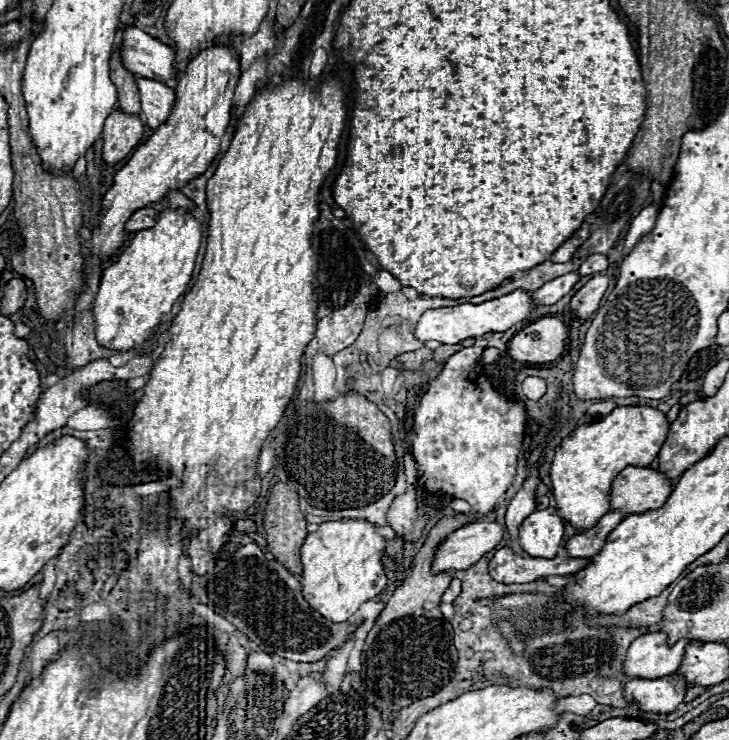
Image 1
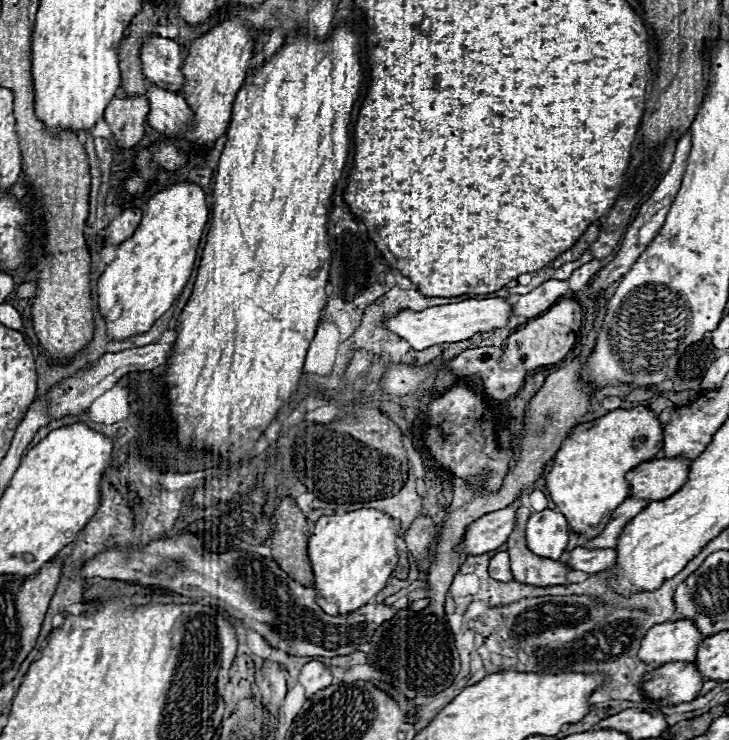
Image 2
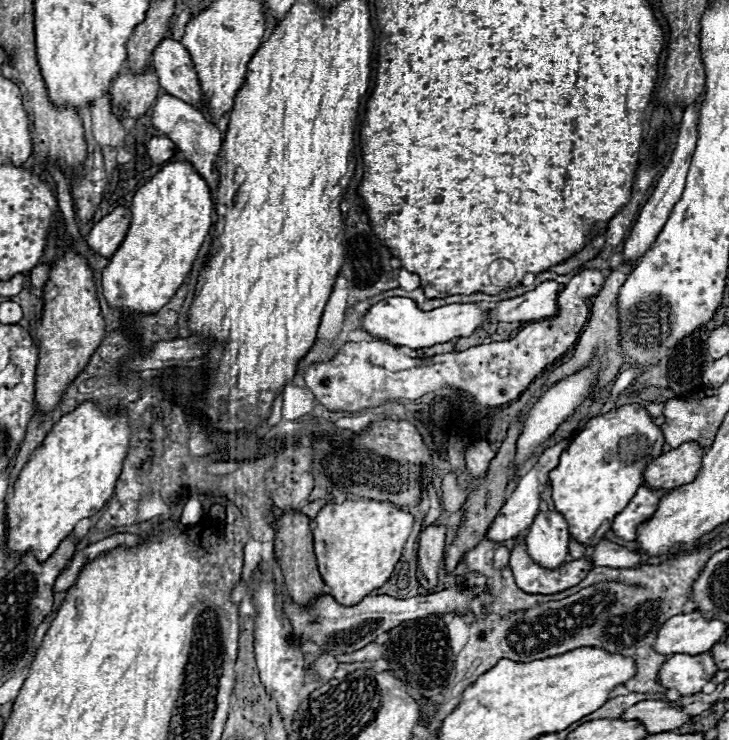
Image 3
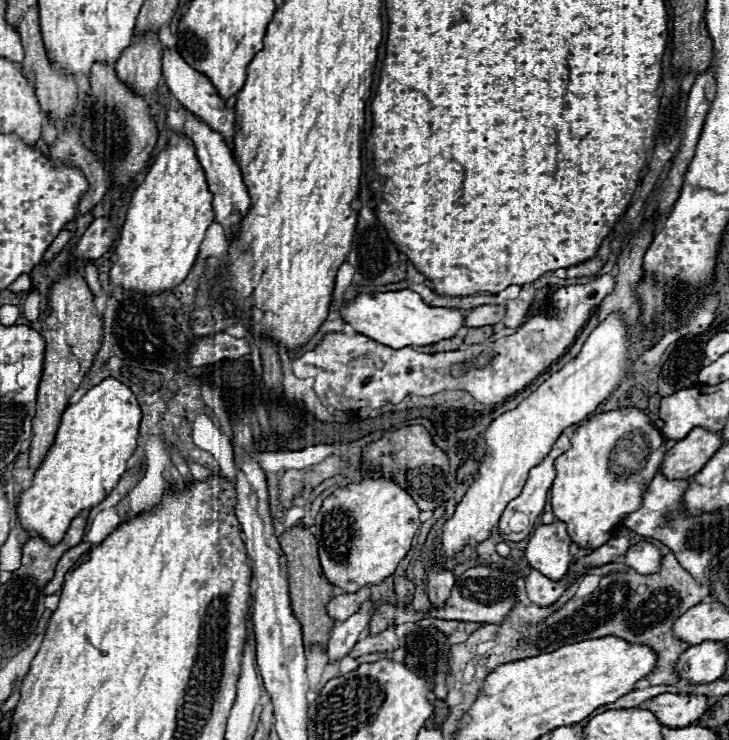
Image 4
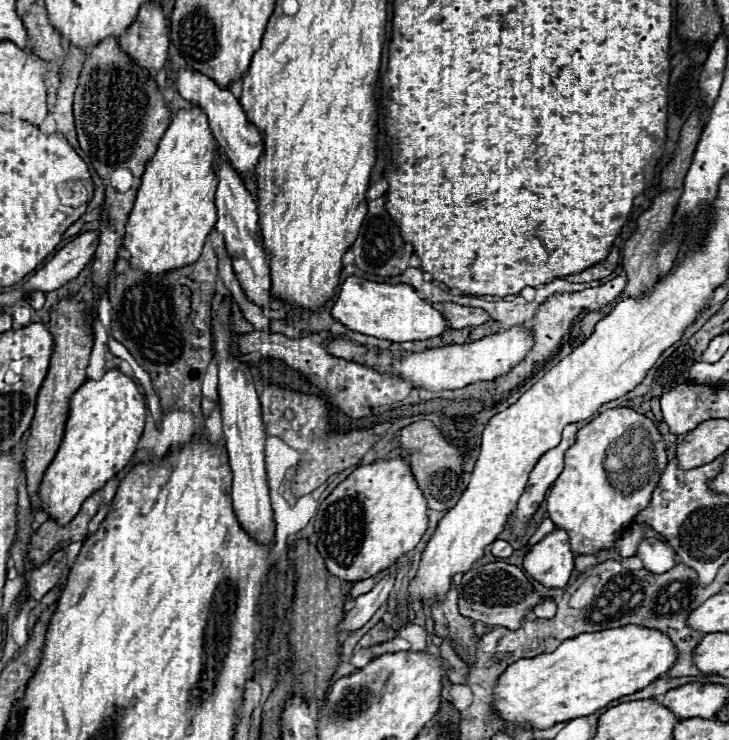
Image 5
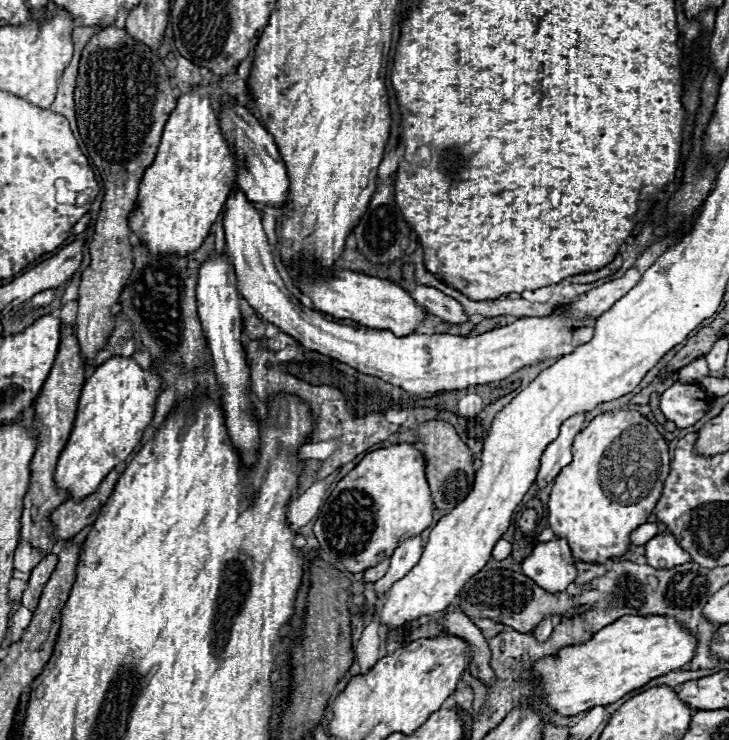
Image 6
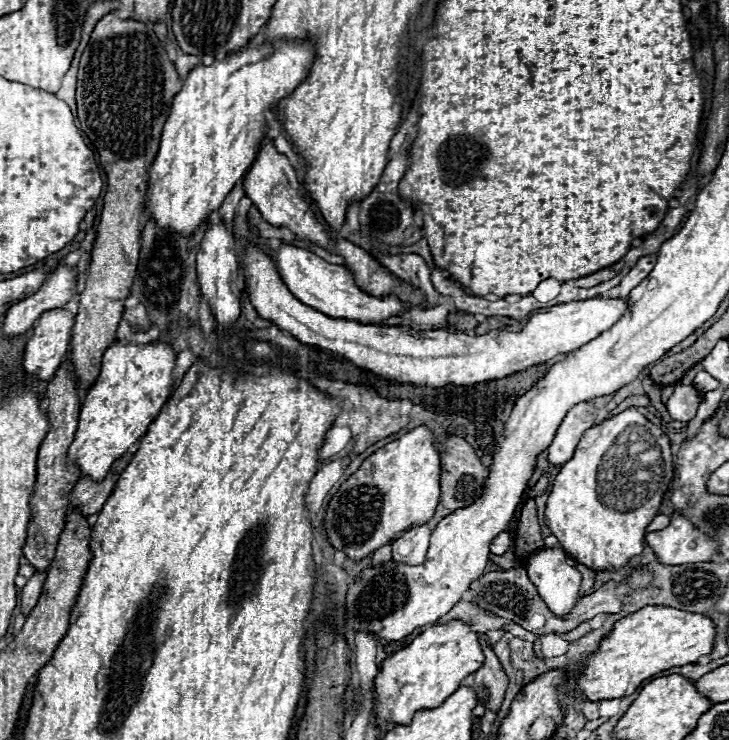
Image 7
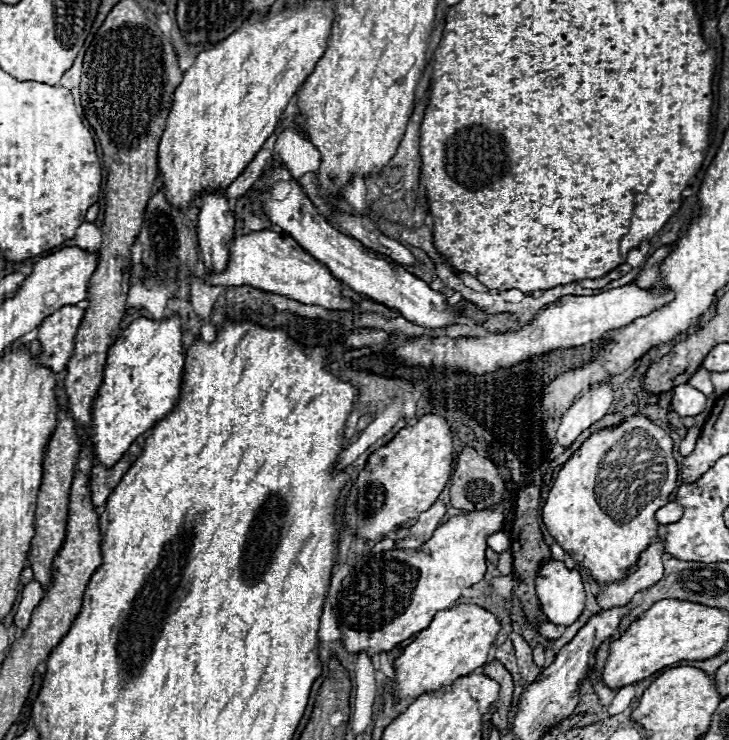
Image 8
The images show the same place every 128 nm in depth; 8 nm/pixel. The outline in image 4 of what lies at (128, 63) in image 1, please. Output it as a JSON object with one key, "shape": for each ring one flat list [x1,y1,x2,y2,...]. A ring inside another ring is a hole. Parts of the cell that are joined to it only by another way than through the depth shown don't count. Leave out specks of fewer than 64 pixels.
{"shape":[[168,48,162,52,162,74,164,74,164,82,170,90,170,94,174,94,174,98,186,110,194,112,198,118,202,118,206,124,210,124,212,130,220,132,224,136,224,140,228,142,228,146,232,146,232,138,234,138,234,132,236,132,236,114,234,114,232,108,226,106,226,102,220,100,212,82,204,74,194,70,190,64,186,64,184,58,178,52,168,50]]}

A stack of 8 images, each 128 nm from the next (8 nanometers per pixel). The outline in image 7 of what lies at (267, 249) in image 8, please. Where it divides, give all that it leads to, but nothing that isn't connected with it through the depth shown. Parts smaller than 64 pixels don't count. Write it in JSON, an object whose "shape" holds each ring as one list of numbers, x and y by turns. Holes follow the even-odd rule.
{"shape":[[280,246,278,252,274,254,278,272,288,286,288,290,306,306,312,306,318,312,324,312,326,316,332,318,348,318,348,320,360,320,362,324,386,324,388,318,402,316,408,312,408,306,400,302,396,296,370,296,368,292,360,290,354,282,354,274,346,270,344,266,328,264,314,252,308,252,304,248,296,246]]}

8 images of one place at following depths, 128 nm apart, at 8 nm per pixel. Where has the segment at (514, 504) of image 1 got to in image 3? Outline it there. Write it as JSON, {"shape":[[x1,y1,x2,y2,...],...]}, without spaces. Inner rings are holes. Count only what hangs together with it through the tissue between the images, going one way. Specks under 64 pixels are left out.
{"shape":[[524,532,516,540,518,542,512,548,512,556,510,556,510,570,516,578,518,588,528,594,562,592,566,588,576,586,592,570,592,564,586,558,580,558,574,562,564,562,560,568,554,568,554,570,542,568,526,554]]}

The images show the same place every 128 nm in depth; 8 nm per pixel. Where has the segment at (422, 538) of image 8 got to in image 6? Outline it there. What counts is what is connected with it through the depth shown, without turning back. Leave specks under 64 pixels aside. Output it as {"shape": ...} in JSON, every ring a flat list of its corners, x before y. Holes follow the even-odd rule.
{"shape":[[420,536,410,538,410,540,406,540,404,544,400,544,400,546,394,550,392,558,390,558,390,568,388,568,388,572,374,584,376,596,382,596,384,592,388,592,388,588,390,588,396,580,400,580,404,574,408,574,408,572,418,564,420,556,422,556]]}

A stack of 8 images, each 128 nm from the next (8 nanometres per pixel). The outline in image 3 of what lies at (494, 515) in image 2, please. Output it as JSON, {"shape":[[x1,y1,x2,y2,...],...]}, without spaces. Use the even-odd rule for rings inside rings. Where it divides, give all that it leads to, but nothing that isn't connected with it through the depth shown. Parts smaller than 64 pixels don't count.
{"shape":[[562,440,562,442,558,442,556,446,546,448,546,450,540,454,540,458,536,460,536,464,530,468,530,472,518,480,518,484,516,484,514,492,510,494,510,498,506,500,506,504,500,508,498,516,496,516,496,518,494,518,494,522,490,524,490,528,488,528,488,532,486,532,486,538,488,538,488,540,492,540,492,542,500,544,500,542,506,542,506,540,516,538,522,530,530,528,530,524,532,524,534,516,538,514,540,492,544,490,544,484,548,482,548,472,550,472,552,468,556,468,558,458,560,458,560,454,564,452,564,448,566,448,566,446,568,446,568,442,566,442,566,440]]}

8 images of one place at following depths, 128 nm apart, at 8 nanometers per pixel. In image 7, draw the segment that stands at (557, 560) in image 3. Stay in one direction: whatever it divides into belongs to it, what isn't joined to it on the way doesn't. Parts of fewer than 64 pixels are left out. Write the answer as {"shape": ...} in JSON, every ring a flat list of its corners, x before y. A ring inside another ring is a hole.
{"shape":[[542,548,536,556,524,560,528,578,538,588,538,594,556,616,568,614,580,596,582,574,568,564,562,548]]}

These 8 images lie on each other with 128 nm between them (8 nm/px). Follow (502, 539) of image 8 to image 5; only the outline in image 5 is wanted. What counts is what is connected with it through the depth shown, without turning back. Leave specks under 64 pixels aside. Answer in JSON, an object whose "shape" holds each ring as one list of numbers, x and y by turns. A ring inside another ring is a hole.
{"shape":[[496,540,492,544,492,554,498,556,498,558,508,558,508,556,512,556,512,552,514,552,514,548,504,540]]}

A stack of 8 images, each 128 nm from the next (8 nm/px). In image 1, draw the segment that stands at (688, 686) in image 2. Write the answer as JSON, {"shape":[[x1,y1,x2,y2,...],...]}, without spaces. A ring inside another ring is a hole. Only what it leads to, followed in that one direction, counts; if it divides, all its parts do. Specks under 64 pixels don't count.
{"shape":[[672,674,658,680,634,678,624,686,622,694,628,704,638,704,638,708,644,712,670,714,678,704,682,704,686,690,688,686,684,684,682,676]]}

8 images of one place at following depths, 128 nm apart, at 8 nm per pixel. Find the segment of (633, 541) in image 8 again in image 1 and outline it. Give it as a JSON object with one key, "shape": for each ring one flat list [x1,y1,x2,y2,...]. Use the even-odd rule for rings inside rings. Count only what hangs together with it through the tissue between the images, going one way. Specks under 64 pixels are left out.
{"shape":[[618,406,594,424,578,426,554,452,550,480,552,494,562,518,574,528,592,528,608,512,608,494,612,480,626,466,650,466,658,456,670,422,666,414,648,406]]}

